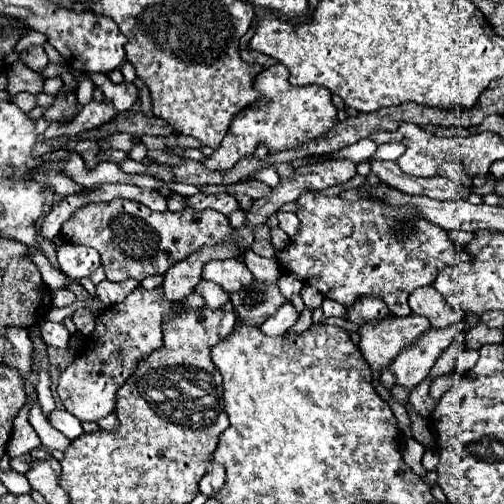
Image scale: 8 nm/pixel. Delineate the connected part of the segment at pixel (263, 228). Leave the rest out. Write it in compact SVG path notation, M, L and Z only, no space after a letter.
M260 225L260 227L256 227L254 235L256 235L256 239L254 239L252 251L258 253L258 255L262 255L262 257L274 257L274 255L276 255L276 249L272 247L268 225Z

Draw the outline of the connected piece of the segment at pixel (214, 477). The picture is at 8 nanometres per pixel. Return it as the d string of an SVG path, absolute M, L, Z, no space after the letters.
M212 461L210 471L198 483L200 493L204 493L206 497L214 497L222 489L222 485L224 485L224 469Z

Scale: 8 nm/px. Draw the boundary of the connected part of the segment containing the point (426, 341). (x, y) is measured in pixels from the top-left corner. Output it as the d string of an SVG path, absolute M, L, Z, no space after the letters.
M456 321L448 329L432 329L422 335L412 347L404 349L392 363L390 371L396 375L398 385L412 391L432 369L444 349L450 347L454 337L464 331L464 321Z

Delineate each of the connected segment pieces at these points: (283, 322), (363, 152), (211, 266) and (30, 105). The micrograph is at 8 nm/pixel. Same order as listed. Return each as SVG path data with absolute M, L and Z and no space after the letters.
M284 303L274 315L270 315L262 325L260 329L270 335L270 337L276 337L276 335L284 335L296 321L298 321L300 313L296 311L296 307L292 303Z
M360 139L358 143L354 143L354 145L350 145L350 147L346 147L346 149L340 149L338 153L336 153L336 157L340 157L340 159L350 159L352 163L364 163L364 161L368 161L374 153L376 153L376 143L372 141L372 139Z
M226 259L226 261L210 261L202 269L202 279L218 283L224 291L234 293L252 283L252 273L242 261Z
M18 93L18 95L14 95L12 97L12 103L16 103L22 111L32 111L34 107L36 107L36 95L32 95L32 93Z

